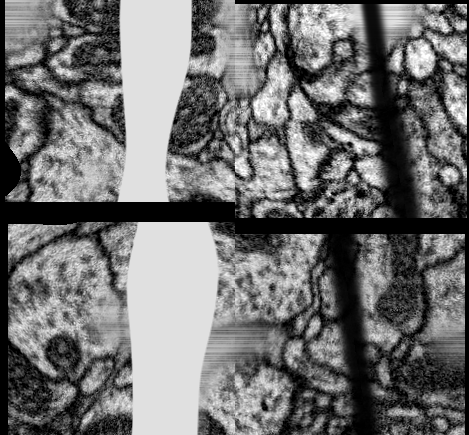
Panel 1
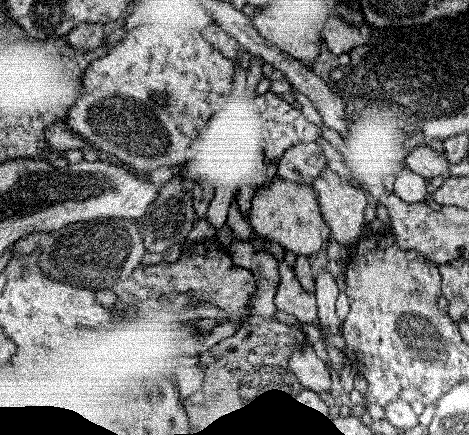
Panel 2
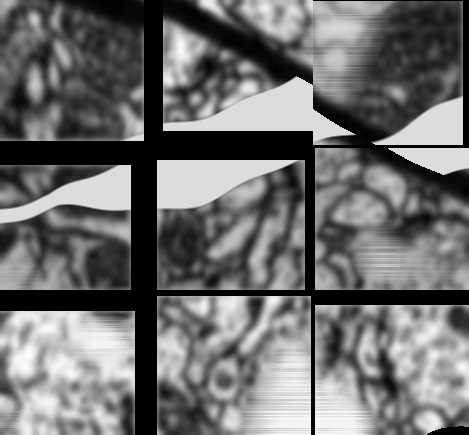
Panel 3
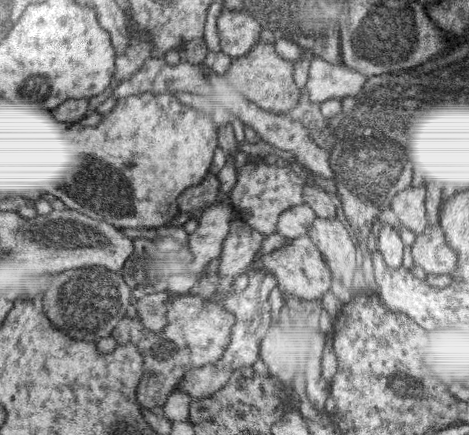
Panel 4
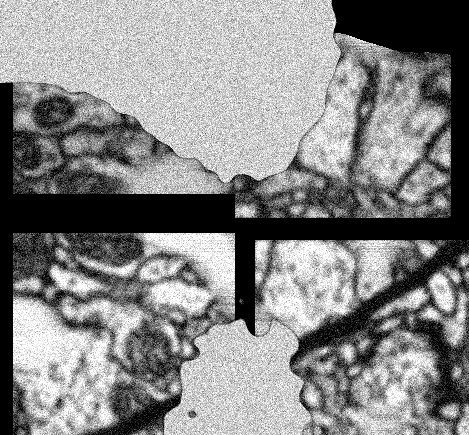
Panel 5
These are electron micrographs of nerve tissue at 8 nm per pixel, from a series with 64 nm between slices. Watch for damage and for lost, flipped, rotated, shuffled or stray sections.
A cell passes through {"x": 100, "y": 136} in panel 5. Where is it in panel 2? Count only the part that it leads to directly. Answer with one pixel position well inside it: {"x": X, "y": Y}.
{"x": 85, "y": 37}

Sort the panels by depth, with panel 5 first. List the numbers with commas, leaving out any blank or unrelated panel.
5, 1, 3, 4, 2

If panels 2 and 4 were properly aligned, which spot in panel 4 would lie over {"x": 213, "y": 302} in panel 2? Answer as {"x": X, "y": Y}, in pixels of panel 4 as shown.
{"x": 200, "y": 350}

